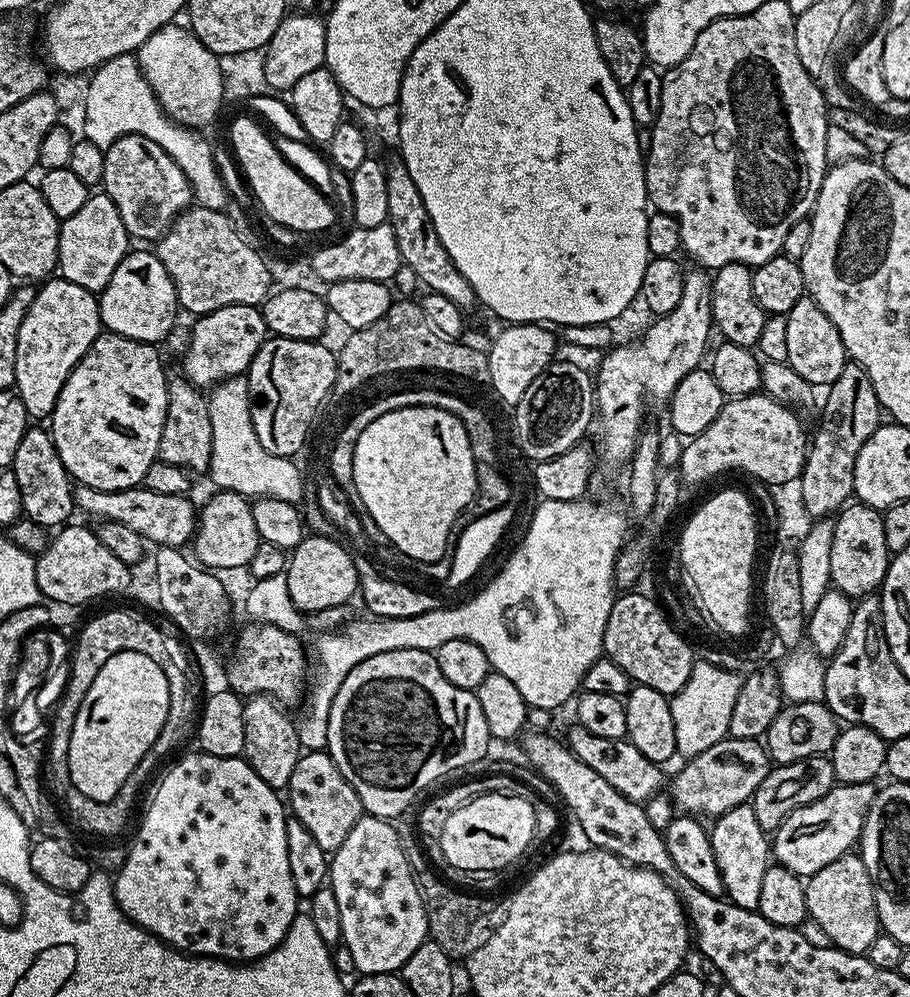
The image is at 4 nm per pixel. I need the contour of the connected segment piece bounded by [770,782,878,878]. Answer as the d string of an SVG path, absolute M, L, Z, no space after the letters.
M872 782L837 783L836 787L826 794L822 794L822 798L818 798L818 802L810 802L798 810L794 810L783 820L771 837L770 852L775 863L788 868L798 877L807 878L814 875L818 870L822 870L822 866L830 866L830 862L834 862L834 858L849 855L857 847L860 832L866 822L866 814L874 802L877 791L877 785Z

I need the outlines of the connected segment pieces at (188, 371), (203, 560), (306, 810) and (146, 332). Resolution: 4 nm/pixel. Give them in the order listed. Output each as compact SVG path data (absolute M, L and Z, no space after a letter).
M254 304L222 306L199 317L195 323L192 337L188 340L188 349L184 352L182 375L201 390L215 386L222 380L231 380L234 376L244 376L254 354L258 354L270 336L264 313Z
M220 490L215 494L217 496L205 508L201 507L198 512L194 537L195 559L209 570L247 569L248 564L256 557L256 551L262 542L258 534L258 526L254 526L251 503L238 492Z
M324 750L305 751L301 755L298 766L294 766L294 774L290 774L286 795L286 804L291 815L302 822L306 830L310 830L314 842L318 842L318 846L322 846L322 850L329 854L336 852L338 846L346 842L346 834L354 830L362 815L360 799L354 786L350 786L346 778L342 778L338 766Z
M129 251L127 256L118 262L114 278L110 278L104 291L99 293L100 323L109 333L125 336L131 340L141 340L143 344L159 345L159 340L168 336L172 323L176 320L178 305L174 282L166 274L166 266L158 262L155 251Z

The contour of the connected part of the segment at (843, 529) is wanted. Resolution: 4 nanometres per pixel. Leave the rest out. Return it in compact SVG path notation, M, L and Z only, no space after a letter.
M852 502L840 509L838 515L835 517L835 521L834 546L830 546L831 587L835 591L853 598L871 596L884 583L890 559L890 553L886 546L886 537L882 531L882 515L877 509L870 507L868 504Z

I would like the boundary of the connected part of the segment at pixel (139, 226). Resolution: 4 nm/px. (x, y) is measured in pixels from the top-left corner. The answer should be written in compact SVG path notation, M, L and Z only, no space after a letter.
M123 136L118 138L105 151L106 174L102 185L103 195L112 199L122 214L129 237L155 242L164 235L173 220L193 203L192 188L188 185L186 174L178 170L174 158L150 142L150 138L141 136Z

